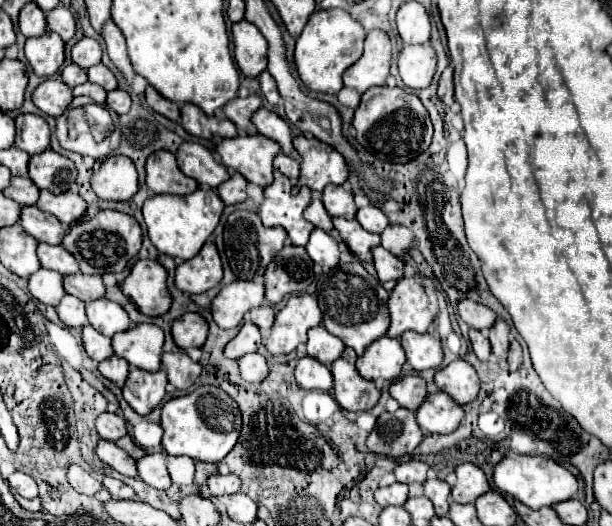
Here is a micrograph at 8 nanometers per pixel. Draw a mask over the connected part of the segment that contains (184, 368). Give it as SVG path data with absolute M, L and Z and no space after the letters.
M165 352L163 354L163 370L167 372L169 382L177 390L189 390L199 374L201 374L201 364L193 362L187 352Z

